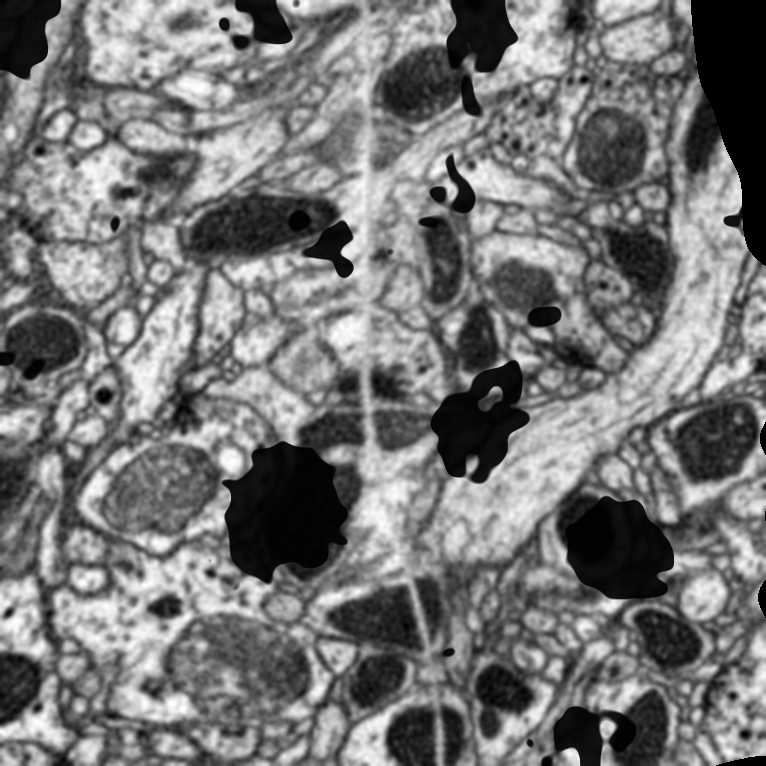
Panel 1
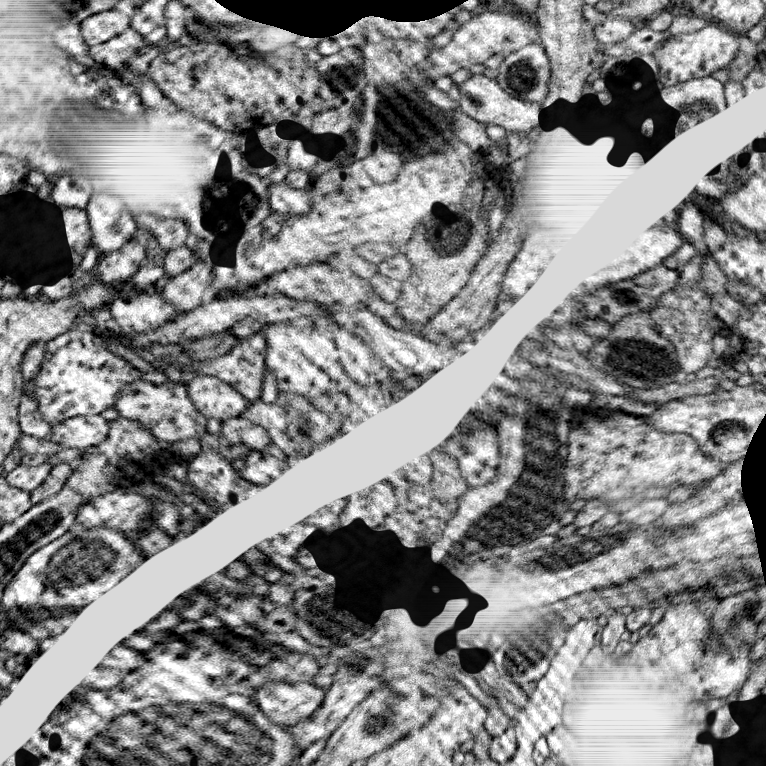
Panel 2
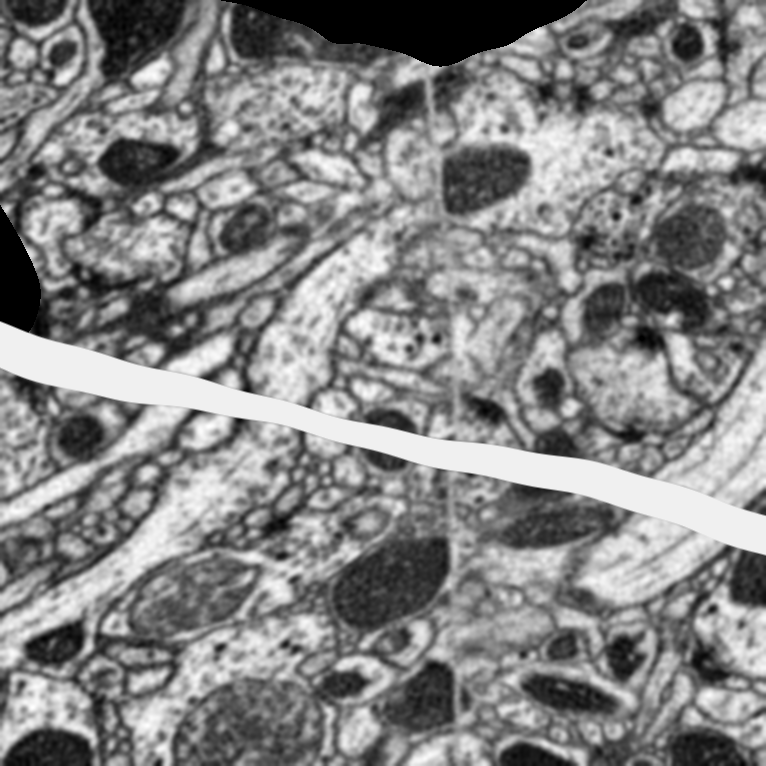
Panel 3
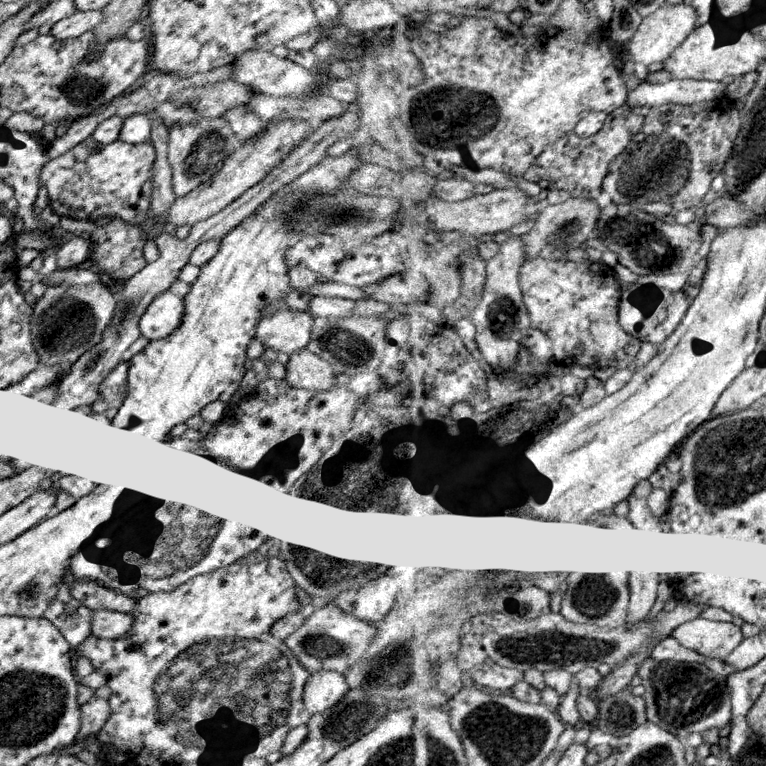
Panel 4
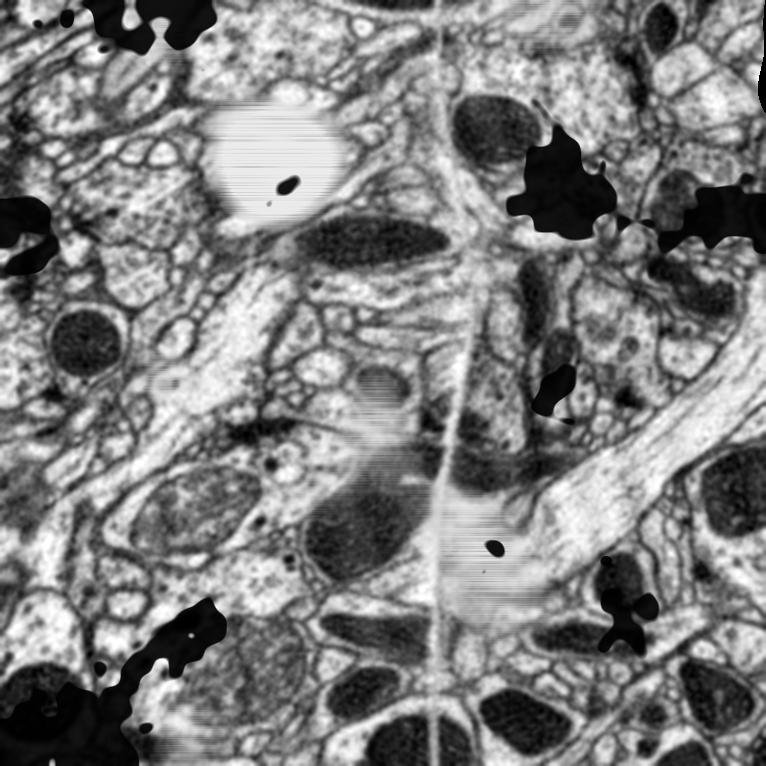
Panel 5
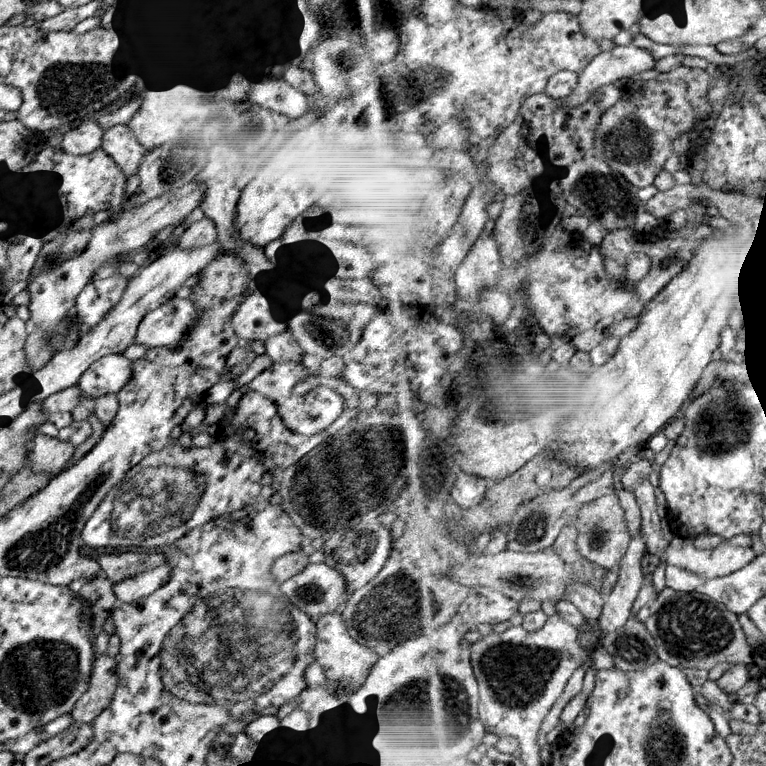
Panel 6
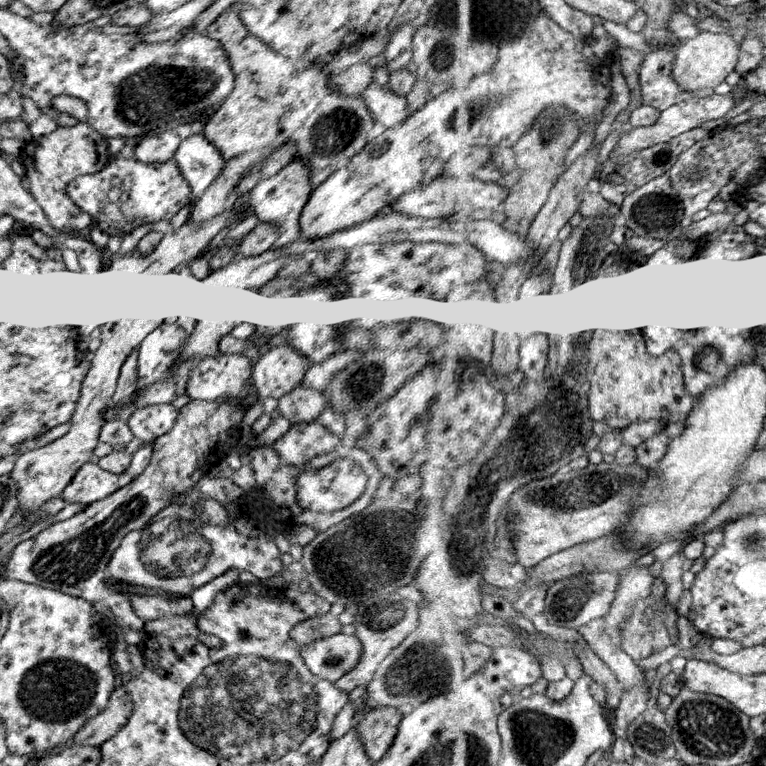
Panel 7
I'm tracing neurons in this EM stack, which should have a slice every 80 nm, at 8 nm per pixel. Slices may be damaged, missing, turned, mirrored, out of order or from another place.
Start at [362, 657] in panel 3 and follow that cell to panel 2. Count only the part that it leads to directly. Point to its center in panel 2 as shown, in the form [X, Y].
[288, 704]

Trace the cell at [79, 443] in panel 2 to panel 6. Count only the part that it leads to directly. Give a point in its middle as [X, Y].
[104, 378]

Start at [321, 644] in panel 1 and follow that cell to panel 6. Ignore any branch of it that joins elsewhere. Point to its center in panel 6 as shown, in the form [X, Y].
[345, 662]

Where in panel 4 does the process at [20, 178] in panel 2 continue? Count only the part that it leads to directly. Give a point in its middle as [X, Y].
[16, 158]

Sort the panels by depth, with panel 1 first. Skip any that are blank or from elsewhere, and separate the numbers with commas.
1, 5, 4, 3, 6, 7, 2

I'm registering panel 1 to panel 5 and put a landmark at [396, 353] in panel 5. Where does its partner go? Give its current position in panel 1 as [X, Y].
[301, 326]

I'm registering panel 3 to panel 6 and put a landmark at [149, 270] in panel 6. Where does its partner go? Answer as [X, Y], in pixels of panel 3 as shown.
[212, 334]

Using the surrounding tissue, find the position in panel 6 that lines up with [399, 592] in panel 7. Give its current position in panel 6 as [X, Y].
[372, 519]

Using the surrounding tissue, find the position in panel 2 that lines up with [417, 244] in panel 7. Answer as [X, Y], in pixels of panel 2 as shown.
[307, 325]

